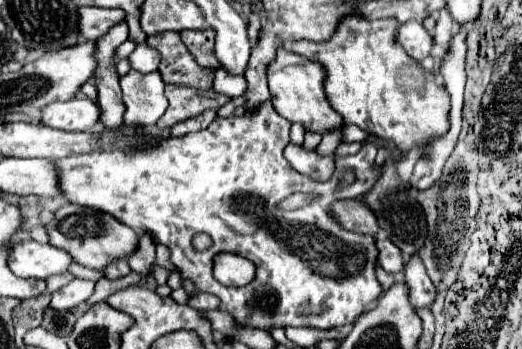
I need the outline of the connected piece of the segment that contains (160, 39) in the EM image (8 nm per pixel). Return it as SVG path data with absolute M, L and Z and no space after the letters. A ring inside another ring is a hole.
M160 32L156 36L148 36L146 44L160 52L162 62L158 70L166 84L212 90L214 70L202 68L194 62L178 32Z

